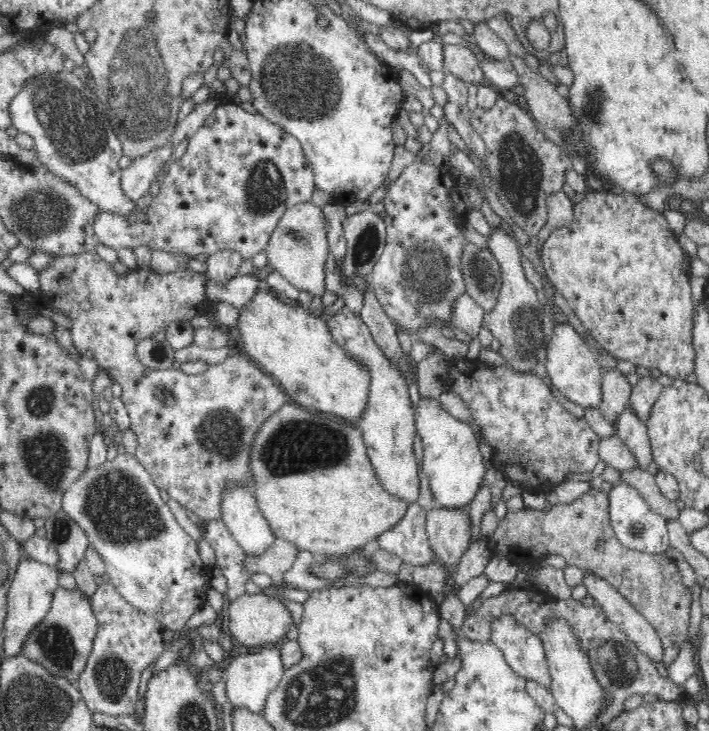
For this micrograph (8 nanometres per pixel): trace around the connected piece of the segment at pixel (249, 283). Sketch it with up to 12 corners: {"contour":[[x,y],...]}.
{"contour":[[251,274],[225,283],[205,278],[208,301],[235,308],[248,304],[258,288]]}

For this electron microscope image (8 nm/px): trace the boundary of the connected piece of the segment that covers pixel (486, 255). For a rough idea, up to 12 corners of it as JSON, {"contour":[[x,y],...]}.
{"contour":[[466,240],[461,261],[466,292],[492,310],[501,284],[490,249]]}

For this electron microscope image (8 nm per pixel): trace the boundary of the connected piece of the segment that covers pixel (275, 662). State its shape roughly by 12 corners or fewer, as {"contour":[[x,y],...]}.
{"contour":[[277,645],[224,668],[233,708],[262,714],[285,669]]}

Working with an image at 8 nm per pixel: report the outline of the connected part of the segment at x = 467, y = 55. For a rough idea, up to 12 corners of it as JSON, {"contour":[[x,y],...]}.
{"contour":[[441,36],[444,71],[466,84],[483,84],[485,76],[472,50],[446,45]]}

